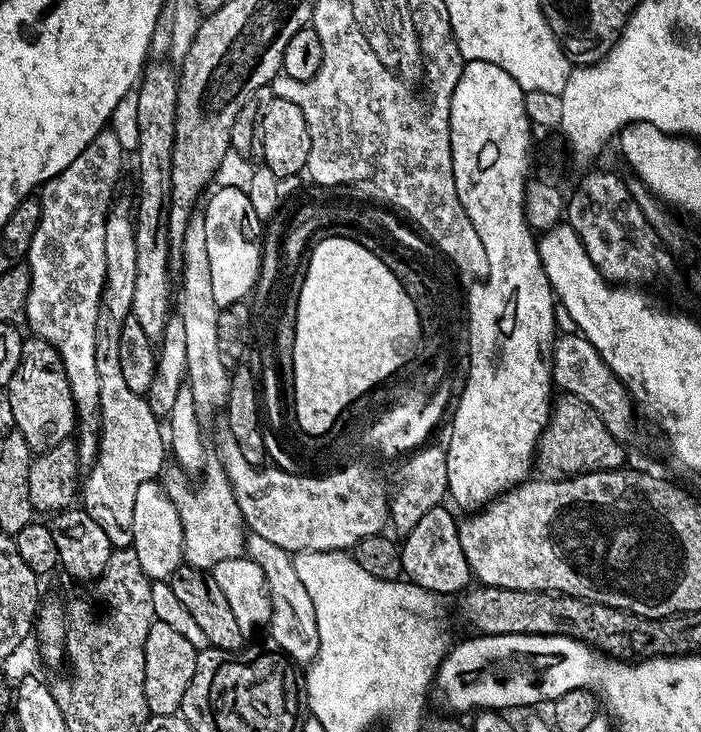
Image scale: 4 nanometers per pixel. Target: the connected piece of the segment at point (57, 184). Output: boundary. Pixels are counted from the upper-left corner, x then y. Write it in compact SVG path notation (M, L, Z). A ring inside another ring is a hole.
M115 131L99 132L54 178L50 178L39 189L40 221L38 230L30 242L26 267L30 278L30 290L24 303L23 315L28 316L32 336L41 336L58 350L70 382L72 397L76 403L78 417L78 451L80 463L90 466L96 461L96 450L100 446L100 387L98 386L98 362L96 361L96 331L100 325L100 300L104 296L106 282L106 224L107 215L114 203L112 191L120 180L120 167L124 164L126 150L120 144Z

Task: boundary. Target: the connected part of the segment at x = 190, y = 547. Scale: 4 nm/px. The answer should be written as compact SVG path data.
M209 463L203 469L203 476L204 481L195 488L188 481L191 479L179 467L172 466L163 473L162 483L182 518L184 564L189 568L211 570L214 565L226 558L245 555L246 525L242 518L242 510L238 510L234 490L219 463Z

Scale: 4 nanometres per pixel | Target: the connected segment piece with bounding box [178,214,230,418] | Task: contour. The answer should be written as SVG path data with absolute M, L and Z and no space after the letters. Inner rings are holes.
M194 214L188 219L188 229L183 246L184 258L180 276L178 272L178 292L181 296L178 315L182 318L183 327L186 333L186 387L194 390L194 406L201 418L208 418L216 411L223 409L228 402L228 381L230 369L222 366L222 357L218 354L218 314L220 307L214 302L214 285L210 278L210 257L206 251L206 222L203 215Z

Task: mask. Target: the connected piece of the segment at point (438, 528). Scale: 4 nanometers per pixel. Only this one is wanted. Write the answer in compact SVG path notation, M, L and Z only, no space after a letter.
M441 506L434 510L426 510L424 517L418 521L418 526L407 532L403 537L404 542L399 545L403 575L411 583L437 594L460 591L463 593L474 580L470 566L466 562L466 554L462 554L457 517L452 517L453 509L449 508Z

